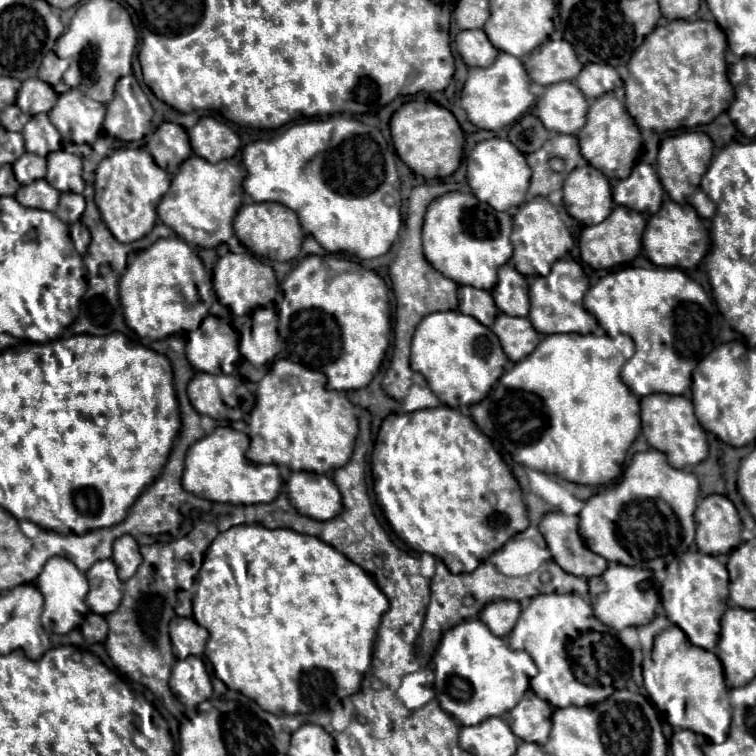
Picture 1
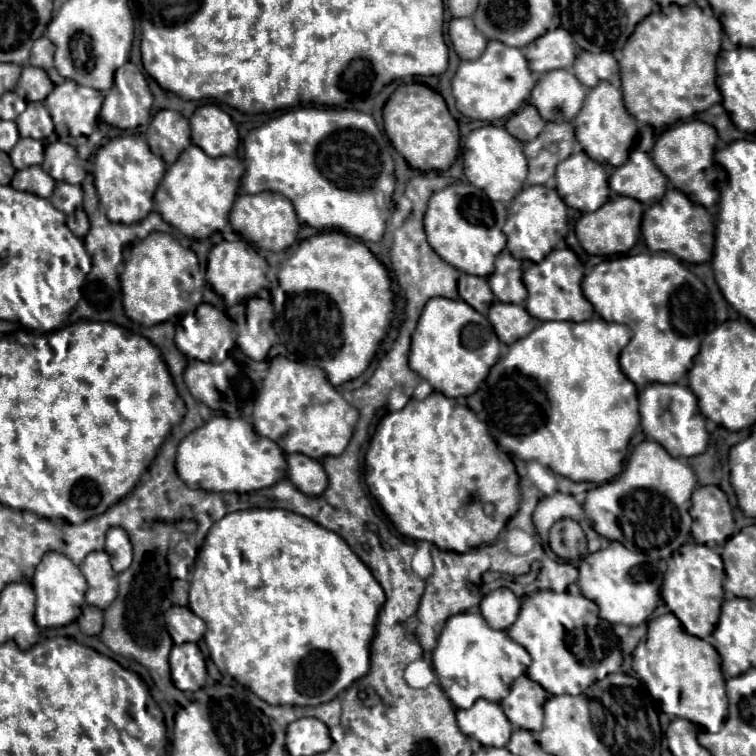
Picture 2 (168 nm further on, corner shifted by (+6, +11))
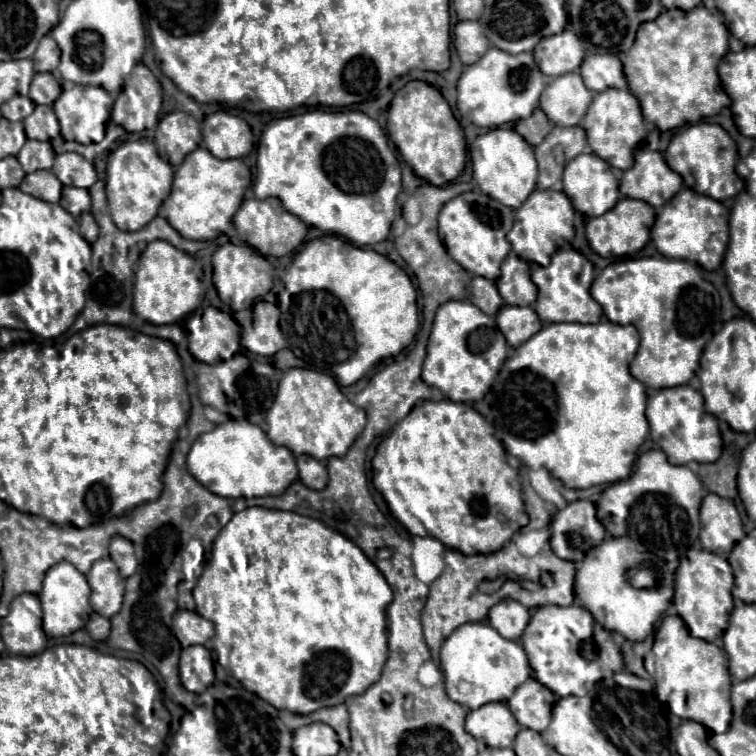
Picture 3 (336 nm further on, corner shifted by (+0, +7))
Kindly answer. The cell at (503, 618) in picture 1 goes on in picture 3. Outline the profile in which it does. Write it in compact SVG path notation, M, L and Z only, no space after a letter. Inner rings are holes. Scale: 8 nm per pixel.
M502 599L490 609L488 621L490 625L494 625L494 629L498 629L498 633L502 633L502 637L516 641L528 625L530 613L522 603L514 599Z

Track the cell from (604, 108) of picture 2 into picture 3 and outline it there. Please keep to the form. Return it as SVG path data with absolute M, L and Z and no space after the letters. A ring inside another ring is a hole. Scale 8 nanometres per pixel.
M606 89L606 93L597 91L592 100L593 98L592 105L586 111L586 117L580 123L586 129L588 145L598 157L608 161L612 167L626 171L634 163L636 145L646 137L644 117L642 117L638 99L630 91L622 91L622 89Z

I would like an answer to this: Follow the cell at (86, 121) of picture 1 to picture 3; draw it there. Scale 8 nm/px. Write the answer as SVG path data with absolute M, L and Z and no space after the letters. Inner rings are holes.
M74 85L72 89L62 91L58 101L54 101L54 111L60 121L60 133L66 141L78 143L100 143L104 139L104 129L110 119L114 99L102 89L92 85Z

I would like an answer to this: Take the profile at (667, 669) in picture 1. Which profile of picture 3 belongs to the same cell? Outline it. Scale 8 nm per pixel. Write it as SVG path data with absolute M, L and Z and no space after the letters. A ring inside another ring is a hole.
M666 615L655 632L653 647L644 659L644 667L655 683L657 698L666 703L674 715L698 721L714 733L724 733L728 729L732 719L732 683L726 653L714 641L692 637L678 615Z

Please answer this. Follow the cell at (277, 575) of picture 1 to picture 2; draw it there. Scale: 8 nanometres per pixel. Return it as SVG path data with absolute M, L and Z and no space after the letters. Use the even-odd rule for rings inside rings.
M248 509L248 511L234 511L224 515L220 521L212 525L212 531L206 535L206 541L202 549L198 551L198 557L191 569L191 576L188 607L200 619L204 619L206 631L214 631L222 635L226 643L226 649L224 649L226 671L238 683L246 685L262 701L270 705L300 705L300 707L320 705L320 703L332 701L340 691L344 691L346 687L350 687L354 681L362 679L370 671L370 643L374 639L378 611L386 601L384 591L380 583L374 579L372 571L356 557L356 553L352 553L352 549L346 545L346 541L340 535L316 525L308 517L302 517L286 509Z

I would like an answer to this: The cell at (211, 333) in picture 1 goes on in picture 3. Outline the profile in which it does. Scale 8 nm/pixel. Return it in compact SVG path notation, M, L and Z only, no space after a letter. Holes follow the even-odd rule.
M206 307L202 315L192 315L184 323L190 353L204 363L220 363L240 349L240 327L230 313Z

